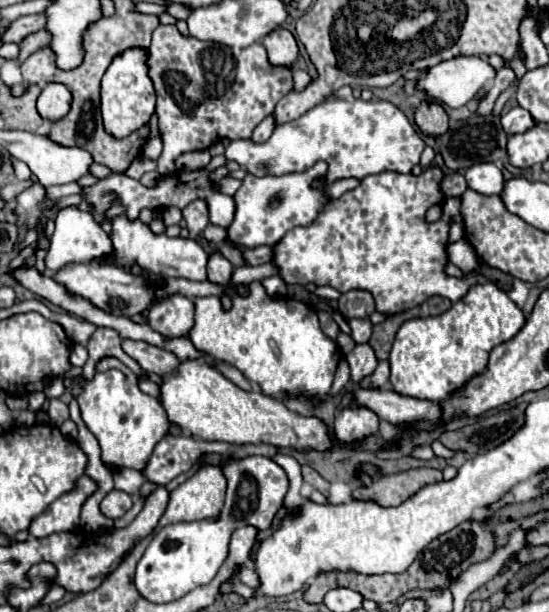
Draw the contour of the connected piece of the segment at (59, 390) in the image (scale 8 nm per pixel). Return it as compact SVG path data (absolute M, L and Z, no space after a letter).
M55 378L44 389L44 394L48 400L59 397L65 391L63 381L60 378Z

